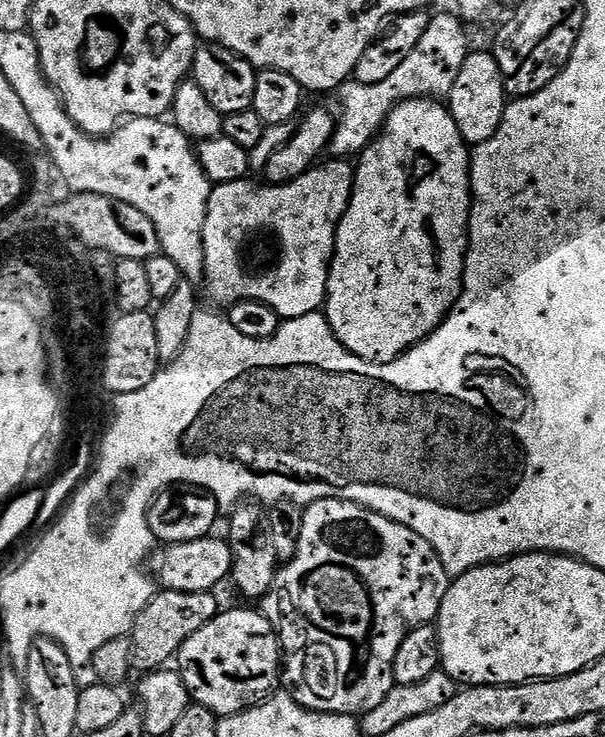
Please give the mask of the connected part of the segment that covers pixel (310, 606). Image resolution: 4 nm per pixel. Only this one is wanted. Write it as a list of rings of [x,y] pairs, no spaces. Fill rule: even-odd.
[[[319,500],[307,505],[303,509],[303,513],[302,532],[298,540],[297,553],[294,554],[291,561],[285,563],[277,571],[272,591],[262,601],[266,615],[271,621],[279,621],[280,600],[284,600],[285,614],[292,616],[284,624],[285,630],[288,631],[286,644],[287,647],[289,644],[292,649],[289,652],[287,649],[282,656],[282,684],[283,687],[288,687],[285,688],[287,695],[294,697],[303,708],[308,708],[312,712],[333,712],[334,714],[346,714],[359,718],[365,716],[370,710],[374,710],[374,706],[379,706],[382,698],[386,698],[386,694],[390,694],[390,690],[394,687],[392,679],[394,654],[398,654],[398,646],[402,642],[402,638],[406,638],[406,634],[411,628],[432,624],[435,621],[440,614],[442,598],[446,598],[450,578],[446,574],[444,563],[440,561],[438,554],[430,546],[430,542],[426,542],[426,538],[414,534],[414,530],[410,530],[382,514],[363,508],[360,504],[349,500]]]

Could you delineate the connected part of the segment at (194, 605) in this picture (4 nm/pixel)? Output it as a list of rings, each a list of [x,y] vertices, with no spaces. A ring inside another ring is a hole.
[[[167,590],[157,591],[151,602],[140,611],[138,618],[134,622],[130,639],[132,642],[132,666],[137,673],[147,674],[163,669],[168,659],[175,657],[180,651],[180,647],[190,638],[190,634],[198,634],[206,622],[210,622],[222,611],[222,604],[216,601],[217,593],[211,592],[169,592]]]

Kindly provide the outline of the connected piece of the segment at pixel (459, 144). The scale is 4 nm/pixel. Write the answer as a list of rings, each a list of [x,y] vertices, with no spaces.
[[[417,98],[402,102],[388,116],[388,121],[380,129],[379,136],[360,153],[354,168],[352,197],[348,208],[336,231],[336,250],[328,269],[328,294],[326,315],[338,342],[346,346],[358,358],[371,364],[389,364],[408,352],[415,344],[420,344],[436,327],[448,317],[456,299],[464,288],[464,259],[468,253],[468,220],[472,216],[472,162],[470,146],[458,130],[447,103],[436,98]]]

